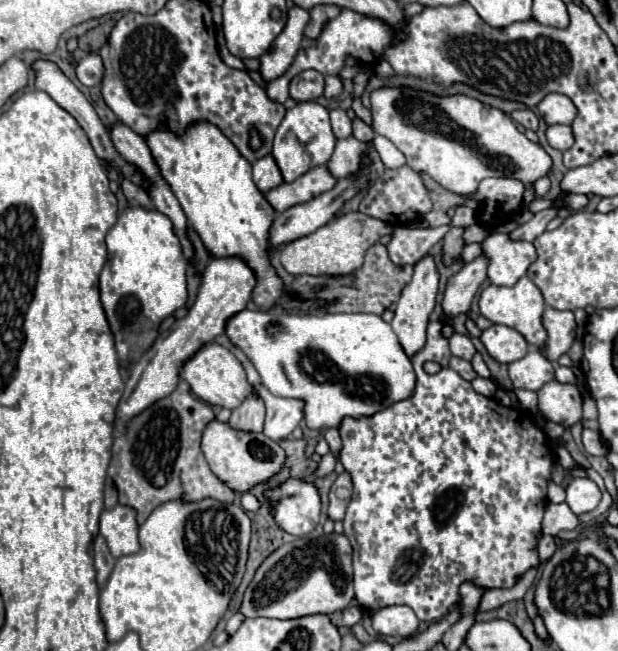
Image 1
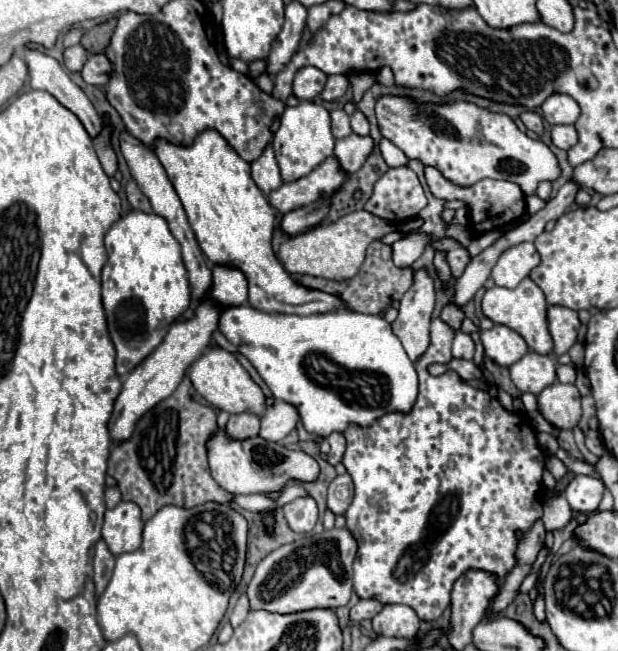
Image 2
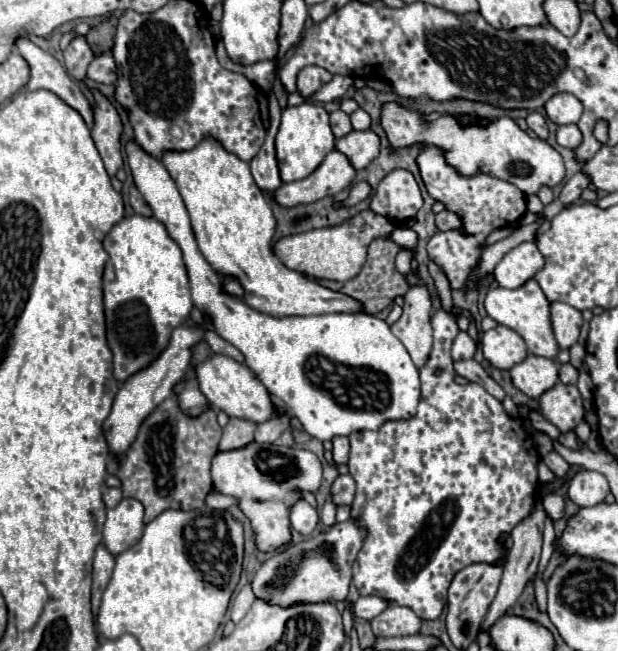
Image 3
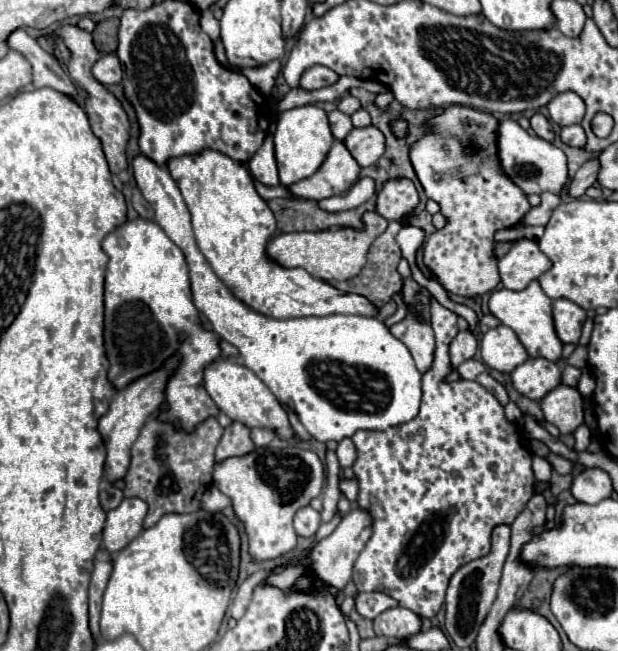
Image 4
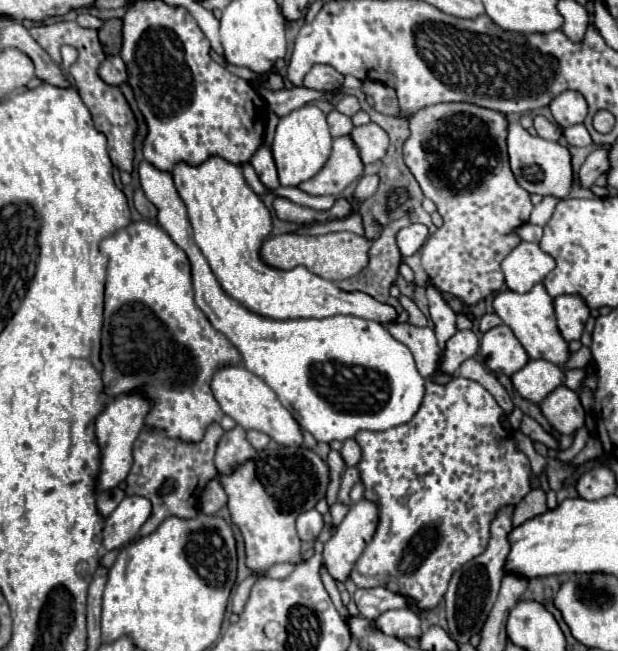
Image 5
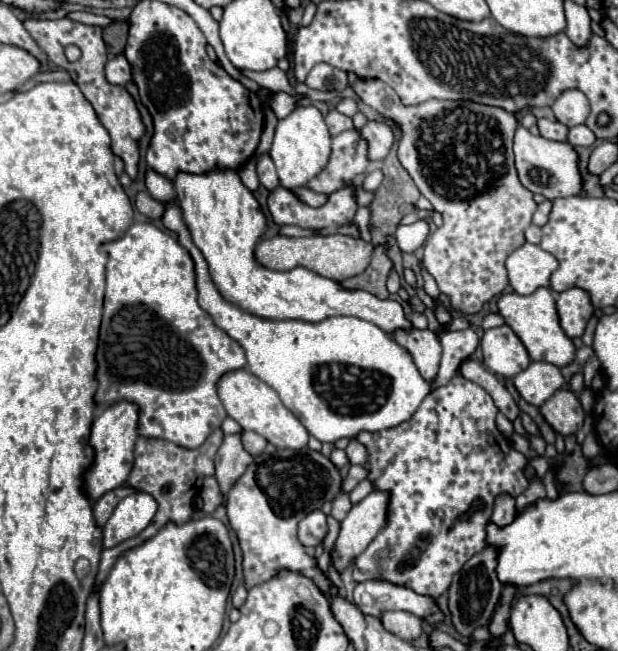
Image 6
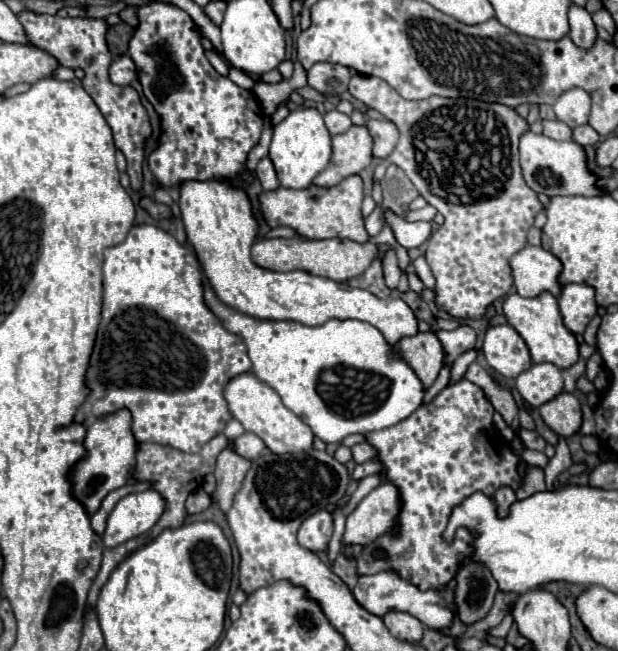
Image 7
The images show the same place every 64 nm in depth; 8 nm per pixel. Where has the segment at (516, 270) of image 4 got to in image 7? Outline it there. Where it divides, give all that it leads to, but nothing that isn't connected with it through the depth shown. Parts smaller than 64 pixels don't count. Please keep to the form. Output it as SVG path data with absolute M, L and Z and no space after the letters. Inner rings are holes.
M526 246L510 260L510 266L520 296L536 298L542 292L550 292L558 298L562 294L562 284L558 282L562 262L552 252L540 246Z

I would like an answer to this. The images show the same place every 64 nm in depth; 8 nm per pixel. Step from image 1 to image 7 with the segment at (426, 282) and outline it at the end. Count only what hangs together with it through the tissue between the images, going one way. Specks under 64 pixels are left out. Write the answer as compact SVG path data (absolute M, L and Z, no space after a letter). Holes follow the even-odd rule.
M418 332L412 338L400 340L400 354L402 354L404 362L420 378L424 390L428 390L444 366L442 344L436 338L436 334L434 332Z

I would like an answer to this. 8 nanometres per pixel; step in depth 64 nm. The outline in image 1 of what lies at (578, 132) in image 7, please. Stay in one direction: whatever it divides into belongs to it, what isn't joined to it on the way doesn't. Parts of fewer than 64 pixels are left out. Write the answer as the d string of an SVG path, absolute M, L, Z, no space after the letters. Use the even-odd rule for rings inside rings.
M548 126L546 138L556 150L568 150L574 144L574 134L570 126Z

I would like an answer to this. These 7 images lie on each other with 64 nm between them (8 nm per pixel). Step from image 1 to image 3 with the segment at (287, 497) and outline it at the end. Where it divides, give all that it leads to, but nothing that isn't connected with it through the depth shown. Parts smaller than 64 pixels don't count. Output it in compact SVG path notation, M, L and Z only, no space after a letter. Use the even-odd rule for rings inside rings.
M300 500L300 502L292 508L292 512L290 512L292 528L294 528L296 532L300 532L302 536L312 534L314 528L316 528L316 524L318 524L318 520L320 520L320 518L318 518L316 508L312 508L306 500Z

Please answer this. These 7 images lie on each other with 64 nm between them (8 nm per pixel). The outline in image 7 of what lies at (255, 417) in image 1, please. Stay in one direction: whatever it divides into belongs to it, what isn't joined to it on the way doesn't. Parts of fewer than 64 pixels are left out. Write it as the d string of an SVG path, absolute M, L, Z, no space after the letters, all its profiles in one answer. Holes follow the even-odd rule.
M228 446L220 452L218 464L214 470L216 476L216 490L214 490L214 502L220 506L224 514L228 514L236 492L242 488L242 480L246 472L250 470L250 462L242 456L234 454L234 448Z

